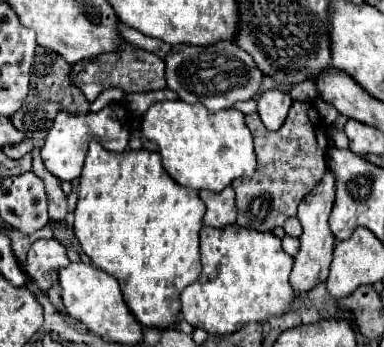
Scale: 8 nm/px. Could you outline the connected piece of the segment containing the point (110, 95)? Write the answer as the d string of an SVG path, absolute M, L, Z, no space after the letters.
M105 89L93 103L91 103L91 111L99 111L99 109L103 109L105 105L109 105L109 103L119 103L119 101L123 101L123 97L125 97L125 91L123 89Z

